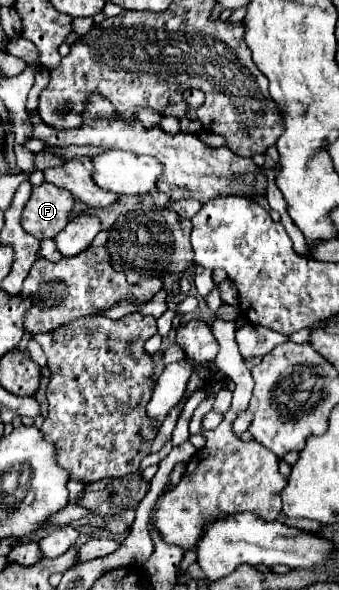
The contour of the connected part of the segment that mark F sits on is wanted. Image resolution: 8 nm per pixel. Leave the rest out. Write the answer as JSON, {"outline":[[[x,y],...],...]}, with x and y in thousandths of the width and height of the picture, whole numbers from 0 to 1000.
{"outline":[[[145,308],[97,315],[91,336],[68,349],[62,383],[109,407],[156,403],[204,376],[204,363],[221,349],[221,336],[192,319],[168,319]]]}

